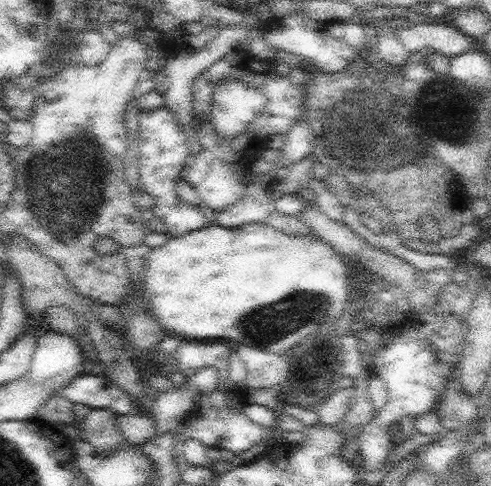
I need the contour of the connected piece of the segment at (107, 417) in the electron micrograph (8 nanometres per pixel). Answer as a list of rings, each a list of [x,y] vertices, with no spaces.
[[[111,408],[92,409],[80,425],[82,440],[96,452],[118,450],[130,445],[118,426],[117,414]]]

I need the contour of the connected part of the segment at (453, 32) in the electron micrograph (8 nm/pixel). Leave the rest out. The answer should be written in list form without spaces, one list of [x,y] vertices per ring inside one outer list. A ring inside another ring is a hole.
[[[414,22],[407,27],[395,27],[395,33],[411,56],[433,50],[452,58],[471,51],[470,45],[475,44],[473,38],[451,22],[444,25]]]

